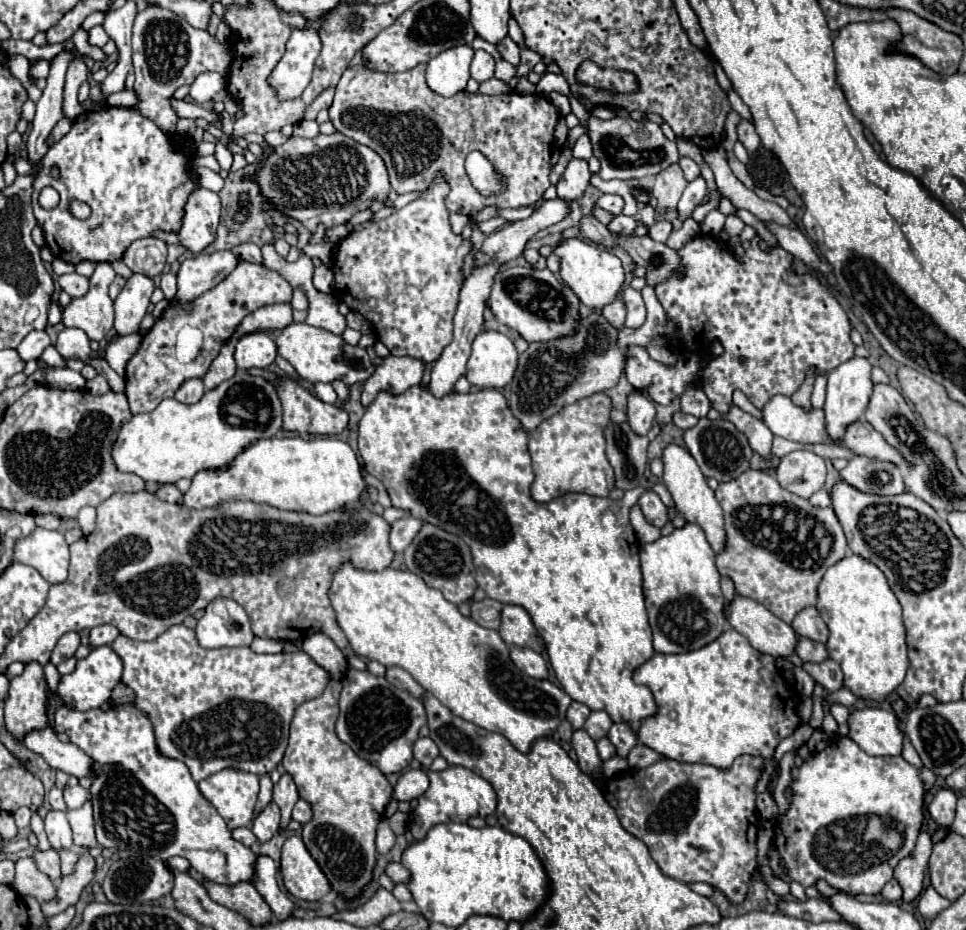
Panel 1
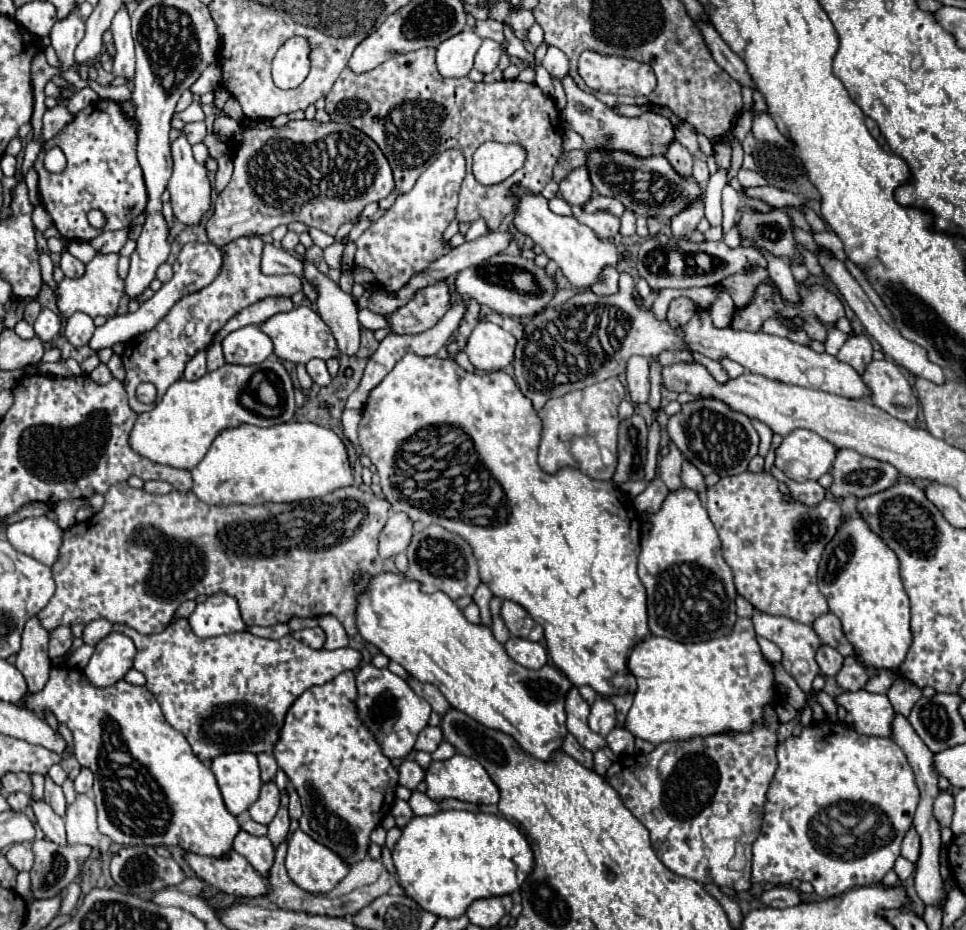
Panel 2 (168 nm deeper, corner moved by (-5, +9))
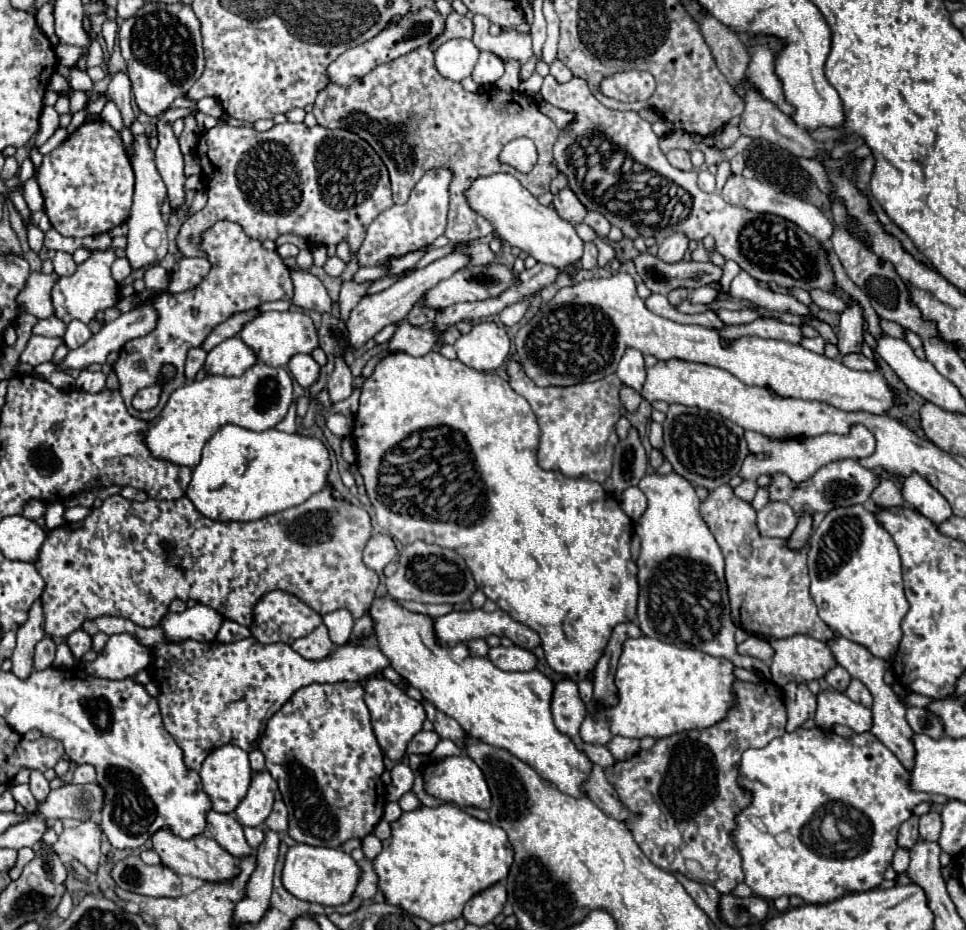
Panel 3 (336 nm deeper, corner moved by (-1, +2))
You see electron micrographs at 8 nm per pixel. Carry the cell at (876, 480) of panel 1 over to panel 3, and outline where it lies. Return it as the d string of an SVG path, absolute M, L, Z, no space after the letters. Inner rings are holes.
M843 458L843 460L829 462L811 480L803 484L793 484L785 474L775 474L773 482L769 484L769 494L771 494L771 500L787 502L795 510L795 514L801 514L803 510L815 514L815 512L831 512L833 508L839 508L839 506L865 504L871 498L875 484L879 484L879 476L875 476L873 470L863 468L857 460Z

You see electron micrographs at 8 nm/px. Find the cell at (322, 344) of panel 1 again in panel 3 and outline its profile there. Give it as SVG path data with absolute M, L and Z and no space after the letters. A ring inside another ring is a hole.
M301 310L287 312L263 312L239 332L239 338L255 350L257 358L269 366L287 366L295 354L311 354L319 346L319 336L313 326L313 320ZM299 312L299 314L297 314Z

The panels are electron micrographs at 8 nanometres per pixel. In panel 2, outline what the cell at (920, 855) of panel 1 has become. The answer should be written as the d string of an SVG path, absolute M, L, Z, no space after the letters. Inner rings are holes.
M911 827L911 829L907 831L907 835L905 835L903 843L901 843L901 855L903 855L905 859L909 859L911 863L915 863L915 861L917 861L917 857L919 857L919 849L921 849L919 835L917 835L915 827Z

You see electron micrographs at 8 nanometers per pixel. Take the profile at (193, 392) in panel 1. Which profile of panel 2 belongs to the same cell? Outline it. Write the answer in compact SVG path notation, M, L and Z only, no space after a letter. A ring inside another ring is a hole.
M199 351L199 353L195 353L189 359L189 363L185 367L185 379L187 381L195 381L195 379L203 377L205 373L207 373L207 367L205 367L205 351Z

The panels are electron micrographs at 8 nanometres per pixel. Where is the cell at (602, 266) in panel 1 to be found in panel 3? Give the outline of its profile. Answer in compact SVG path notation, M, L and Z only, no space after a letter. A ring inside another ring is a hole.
M493 174L477 178L473 186L465 192L473 210L487 218L501 240L527 252L541 264L551 264L561 270L561 274L575 276L579 260L583 256L583 240L577 236L571 222L559 218L551 206L543 206L537 198L525 190L519 180L511 174Z

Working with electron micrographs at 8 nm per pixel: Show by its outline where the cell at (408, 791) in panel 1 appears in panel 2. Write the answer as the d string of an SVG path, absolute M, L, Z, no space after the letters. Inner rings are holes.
M405 759L401 765L399 765L399 785L407 787L407 789L415 789L425 777L425 771L411 759Z

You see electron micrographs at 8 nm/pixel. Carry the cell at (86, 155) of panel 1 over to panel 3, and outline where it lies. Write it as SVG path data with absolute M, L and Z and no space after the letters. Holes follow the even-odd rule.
M87 120L37 168L37 182L45 198L45 212L61 236L85 238L123 224L133 204L133 168L123 140L105 120Z

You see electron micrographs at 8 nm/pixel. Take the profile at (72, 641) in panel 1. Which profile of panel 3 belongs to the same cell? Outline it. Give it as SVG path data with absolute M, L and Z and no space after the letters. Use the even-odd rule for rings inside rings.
M45 636L37 646L35 646L35 670L45 670L53 664L55 660L55 642Z

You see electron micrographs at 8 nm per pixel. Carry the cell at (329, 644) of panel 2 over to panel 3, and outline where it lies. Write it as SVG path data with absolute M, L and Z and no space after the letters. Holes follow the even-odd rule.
M335 610L331 614L325 614L323 624L327 626L329 638L333 644L337 644L337 646L347 644L349 636L351 636L351 628L353 628L353 616L347 610Z

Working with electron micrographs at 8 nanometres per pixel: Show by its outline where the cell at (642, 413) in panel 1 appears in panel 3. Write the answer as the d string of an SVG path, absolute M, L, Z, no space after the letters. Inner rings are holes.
M633 348L627 350L625 356L619 362L617 376L623 384L627 384L627 386L635 388L637 392L641 392L641 388L645 384L645 378L647 378L645 366L643 366L643 354L639 350L633 350Z

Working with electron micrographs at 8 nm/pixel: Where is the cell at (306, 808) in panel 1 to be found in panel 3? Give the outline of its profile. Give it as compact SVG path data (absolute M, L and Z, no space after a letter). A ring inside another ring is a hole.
M283 800L275 802L271 816L265 820L265 826L275 830L275 832L285 832L287 830L287 806L283 804Z

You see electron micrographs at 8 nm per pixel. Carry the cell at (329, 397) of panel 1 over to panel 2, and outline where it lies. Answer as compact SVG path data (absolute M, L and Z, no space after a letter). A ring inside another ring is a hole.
M311 359L311 361L305 365L305 369L307 369L309 377L313 379L313 383L317 383L317 385L321 385L321 387L325 387L325 385L331 383L331 375L329 375L323 359Z

